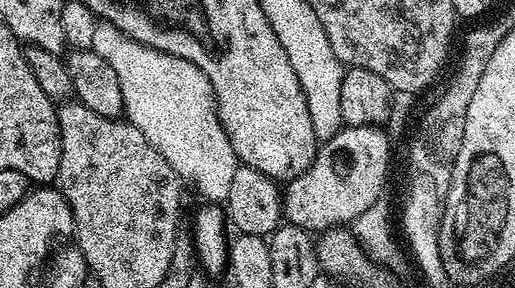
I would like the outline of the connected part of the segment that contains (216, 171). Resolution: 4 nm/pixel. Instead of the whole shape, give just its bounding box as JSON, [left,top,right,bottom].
[92,19,239,202]

